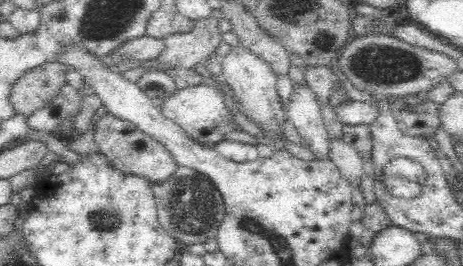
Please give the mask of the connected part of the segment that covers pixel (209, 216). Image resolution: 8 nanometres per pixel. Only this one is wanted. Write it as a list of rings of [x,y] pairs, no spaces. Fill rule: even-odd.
[[[178,166],[169,179],[152,182],[150,187],[157,205],[160,225],[175,239],[182,250],[187,245],[204,244],[210,237],[215,237],[225,209],[220,192],[206,175]]]

